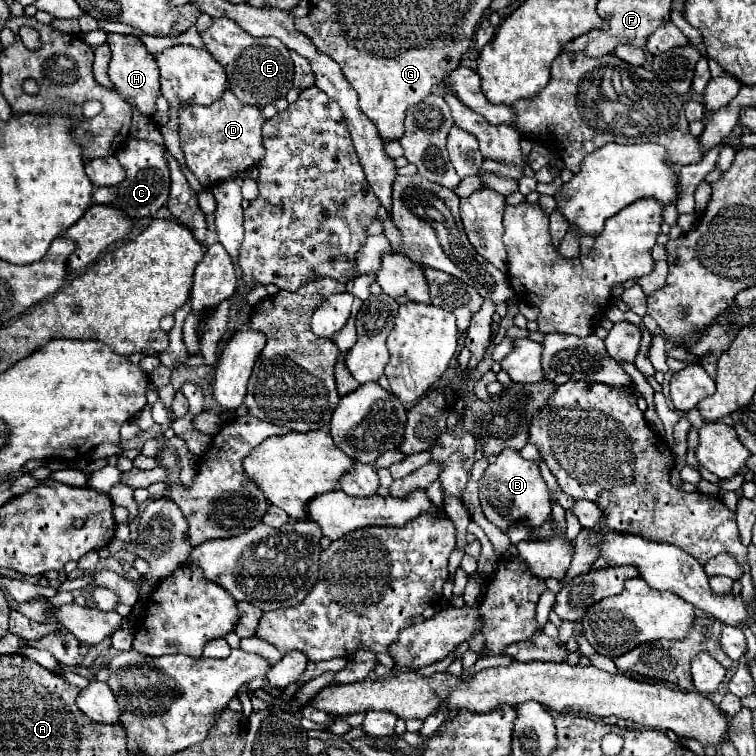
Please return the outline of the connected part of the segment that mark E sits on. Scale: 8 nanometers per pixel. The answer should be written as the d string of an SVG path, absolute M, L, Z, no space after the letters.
M212 18L210 26L204 32L200 32L200 38L206 50L214 56L214 60L218 60L218 64L224 66L228 76L228 88L244 104L266 106L276 102L278 98L284 98L292 88L294 64L290 60L290 52L284 48L284 44L280 44L280 40L254 38L230 18Z

